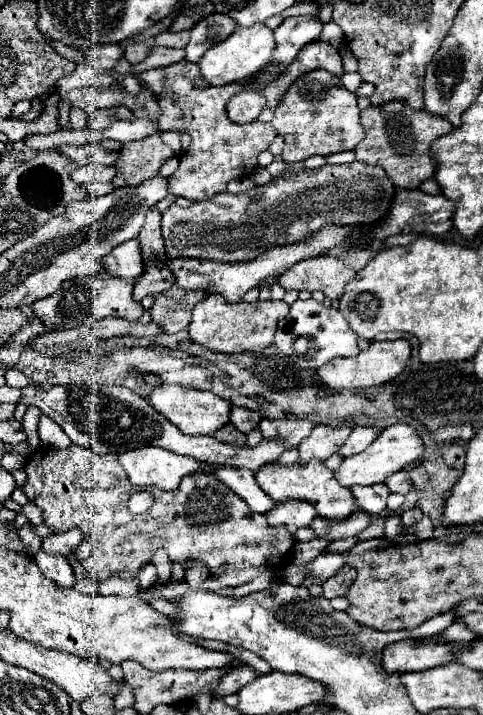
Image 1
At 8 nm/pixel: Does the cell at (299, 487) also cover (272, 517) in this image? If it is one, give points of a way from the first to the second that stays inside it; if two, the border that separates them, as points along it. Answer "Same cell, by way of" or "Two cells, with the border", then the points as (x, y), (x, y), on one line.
Two cells, with the border (276, 503), (284, 504), (291, 500), (310, 502), (316, 507), (318, 515)

